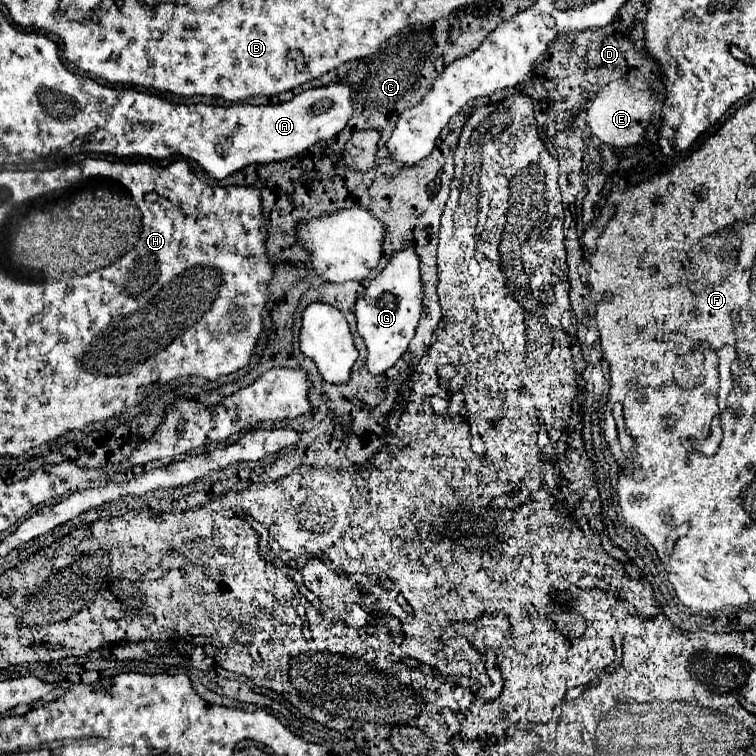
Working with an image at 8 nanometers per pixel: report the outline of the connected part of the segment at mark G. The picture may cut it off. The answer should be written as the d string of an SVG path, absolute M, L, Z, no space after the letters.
M413 248L395 252L385 270L369 284L369 288L365 288L365 292L359 296L355 304L357 332L363 336L367 344L367 368L371 374L383 374L407 352L407 346L415 336L415 328L423 312L421 300L423 282L417 252Z

